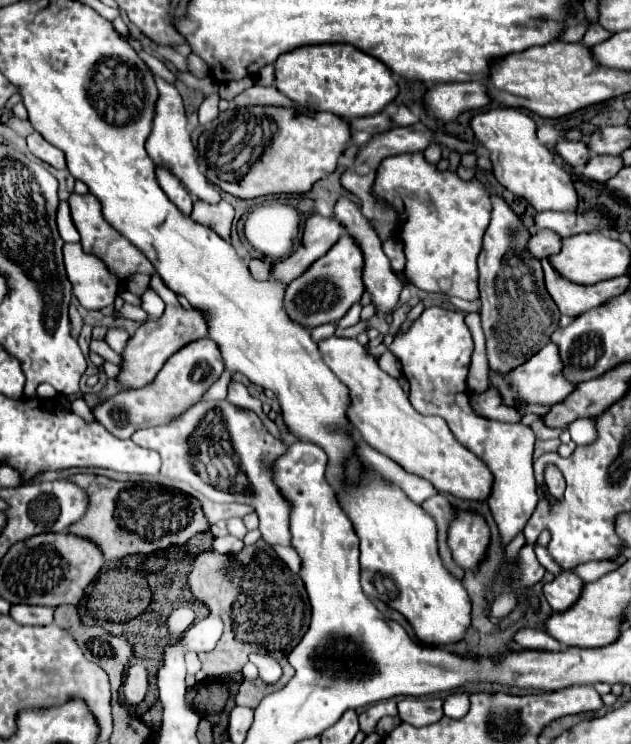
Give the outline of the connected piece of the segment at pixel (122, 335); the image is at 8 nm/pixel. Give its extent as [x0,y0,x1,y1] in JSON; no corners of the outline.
[105,328,129,354]

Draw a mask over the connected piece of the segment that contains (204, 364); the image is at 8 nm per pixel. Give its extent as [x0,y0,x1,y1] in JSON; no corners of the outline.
[93,336,225,438]

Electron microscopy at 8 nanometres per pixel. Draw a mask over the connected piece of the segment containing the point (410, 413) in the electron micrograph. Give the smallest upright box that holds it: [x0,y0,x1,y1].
[319,336,493,500]

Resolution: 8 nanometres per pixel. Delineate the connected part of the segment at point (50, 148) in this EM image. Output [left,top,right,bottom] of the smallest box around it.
[27,132,67,168]

